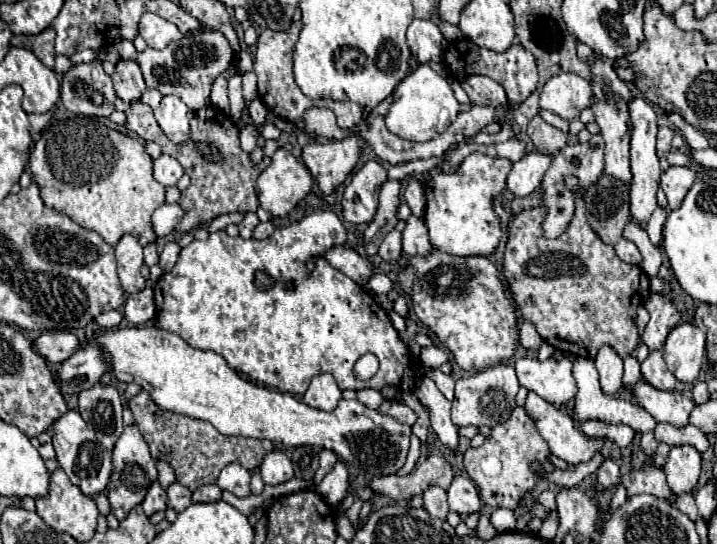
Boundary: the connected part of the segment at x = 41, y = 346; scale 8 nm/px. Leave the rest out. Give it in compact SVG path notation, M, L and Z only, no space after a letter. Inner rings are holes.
M49 330L35 340L33 348L37 354L47 358L49 362L61 364L63 360L71 358L71 354L75 354L81 348L81 340L71 332Z

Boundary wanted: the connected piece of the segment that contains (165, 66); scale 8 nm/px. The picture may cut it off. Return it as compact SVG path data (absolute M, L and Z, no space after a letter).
M203 28L197 34L185 34L179 42L171 42L163 50L147 46L143 52L137 52L137 62L147 88L155 88L161 94L175 94L191 110L199 110L207 106L207 96L211 92L213 80L227 68L233 68L235 54L221 32Z

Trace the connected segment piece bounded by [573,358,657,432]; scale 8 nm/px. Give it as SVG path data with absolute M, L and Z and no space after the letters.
M577 358L573 364L573 376L577 380L579 392L575 396L575 408L573 408L573 420L585 422L585 420L603 420L607 424L627 424L631 426L635 432L649 432L655 430L657 422L655 418L651 418L651 414L647 414L647 410L643 410L641 406L637 406L635 402L629 400L621 400L621 398L613 398L603 394L601 386L599 386L599 375L593 362L589 358Z

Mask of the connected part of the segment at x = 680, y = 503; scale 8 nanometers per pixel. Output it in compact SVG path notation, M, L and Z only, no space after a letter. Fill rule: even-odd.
M681 494L675 502L676 507L695 522L698 517L698 509L692 494Z

